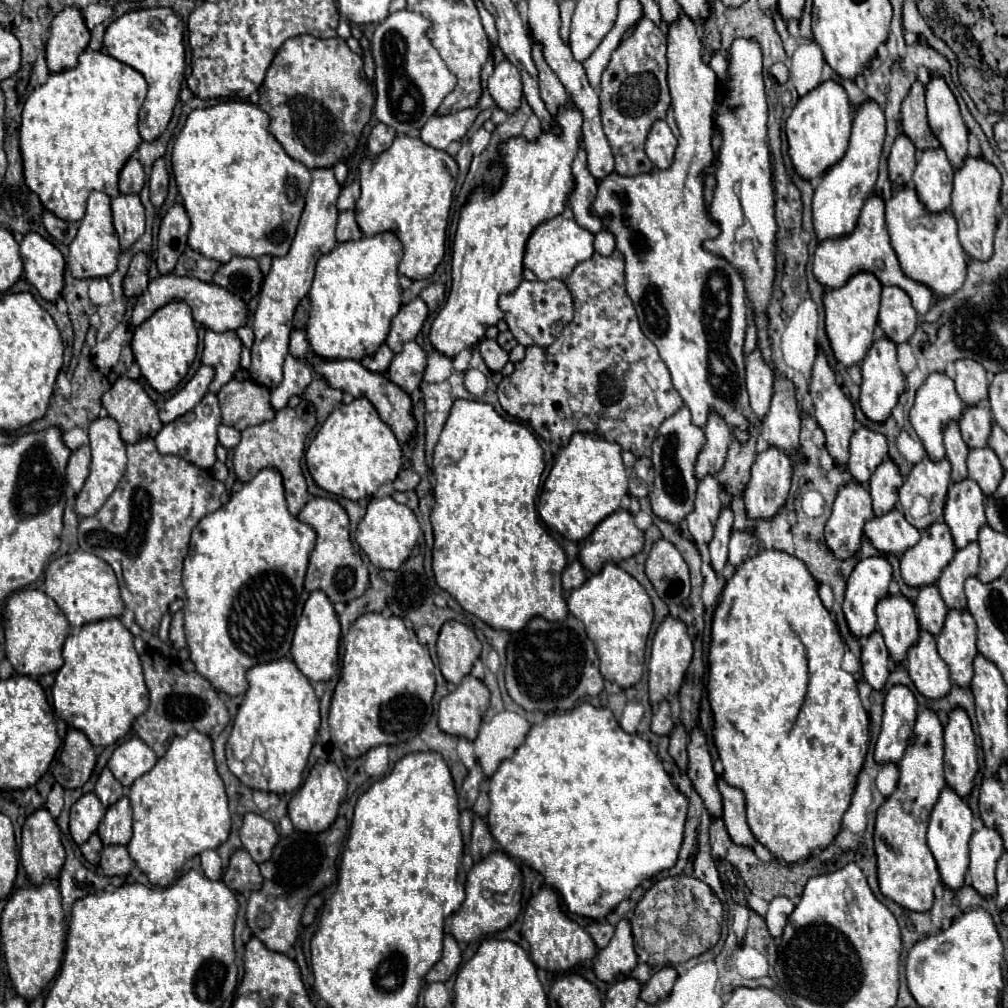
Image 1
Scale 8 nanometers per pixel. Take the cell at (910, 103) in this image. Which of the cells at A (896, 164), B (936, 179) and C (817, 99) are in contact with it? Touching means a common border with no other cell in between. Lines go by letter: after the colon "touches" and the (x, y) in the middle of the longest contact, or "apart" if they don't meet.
A: touches (910, 141)
B: touches (929, 149)
C: apart

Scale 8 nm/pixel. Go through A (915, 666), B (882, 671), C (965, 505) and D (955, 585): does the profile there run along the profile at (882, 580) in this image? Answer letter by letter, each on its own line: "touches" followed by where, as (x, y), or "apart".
A: apart
B: touches (869, 635)
C: apart
D: apart

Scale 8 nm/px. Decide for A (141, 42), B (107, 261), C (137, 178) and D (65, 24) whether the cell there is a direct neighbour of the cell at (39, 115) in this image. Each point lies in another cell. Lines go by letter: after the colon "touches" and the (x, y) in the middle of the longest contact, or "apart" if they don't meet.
A: touches (144, 79)
B: touches (89, 195)
C: touches (119, 175)
D: touches (71, 67)

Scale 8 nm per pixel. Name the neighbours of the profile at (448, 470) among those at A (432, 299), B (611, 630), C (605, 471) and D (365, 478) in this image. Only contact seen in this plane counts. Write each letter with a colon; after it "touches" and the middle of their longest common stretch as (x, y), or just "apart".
A: apart
B: touches (566, 604)
C: touches (538, 513)
D: apart

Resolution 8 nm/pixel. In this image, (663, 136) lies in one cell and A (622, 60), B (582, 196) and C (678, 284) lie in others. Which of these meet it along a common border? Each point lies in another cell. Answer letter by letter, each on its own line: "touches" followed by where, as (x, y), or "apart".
A: touches (646, 138)
B: apart
C: touches (675, 149)

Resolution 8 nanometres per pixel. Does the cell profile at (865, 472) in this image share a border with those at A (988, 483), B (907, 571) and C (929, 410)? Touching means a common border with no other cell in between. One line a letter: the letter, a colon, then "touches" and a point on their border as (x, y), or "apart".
A: apart
B: apart
C: apart

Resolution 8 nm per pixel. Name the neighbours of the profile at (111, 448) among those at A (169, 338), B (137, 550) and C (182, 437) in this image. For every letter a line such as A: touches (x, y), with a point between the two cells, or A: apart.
A: apart
B: touches (114, 488)
C: apart

